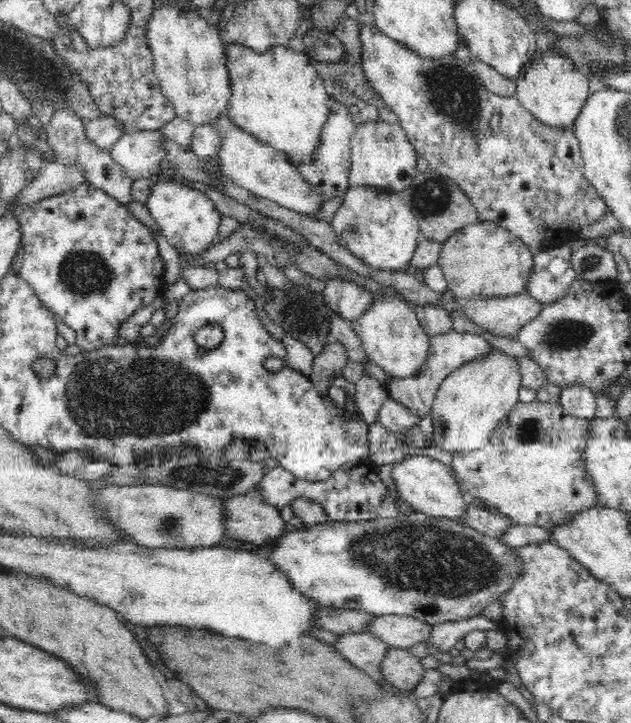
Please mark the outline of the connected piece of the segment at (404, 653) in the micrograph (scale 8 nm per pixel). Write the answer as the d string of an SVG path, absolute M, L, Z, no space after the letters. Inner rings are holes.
M391 647L382 660L381 674L388 684L399 689L413 690L424 678L426 668L422 659L410 653L409 649Z

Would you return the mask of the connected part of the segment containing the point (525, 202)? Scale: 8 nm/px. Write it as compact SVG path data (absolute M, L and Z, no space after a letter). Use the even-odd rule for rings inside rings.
M375 24L365 25L360 31L360 40L363 47L363 65L370 83L374 85L376 91L382 95L382 99L388 103L388 108L392 110L400 121L399 125L403 127L406 132L406 137L410 143L414 143L414 147L418 149L418 156L424 157L429 164L428 170L436 171L442 176L447 176L454 180L454 182L473 200L474 207L478 209L480 221L492 221L502 225L530 245L532 252L541 250L542 248L550 248L560 244L567 244L580 238L580 229L588 224L600 220L606 212L608 207L604 199L598 194L598 191L592 186L592 183L584 175L584 159L576 133L570 130L554 129L553 127L546 127L546 124L538 122L534 119L531 112L522 106L517 96L498 96L492 92L488 92L486 87L482 84L478 73L475 72L474 64L458 60L456 56L447 57L439 60L422 60L420 57L412 53L400 45L395 40L384 36Z

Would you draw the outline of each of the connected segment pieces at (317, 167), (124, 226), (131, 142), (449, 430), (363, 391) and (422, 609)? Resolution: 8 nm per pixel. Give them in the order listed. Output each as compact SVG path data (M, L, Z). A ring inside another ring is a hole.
M330 98L331 114L329 122L322 128L321 144L314 157L314 164L296 164L298 171L302 173L310 184L320 185L326 197L331 199L335 196L342 196L349 188L349 170L351 169L351 134L356 131L354 122L350 119L348 111L333 98Z
M86 182L80 184L76 188L67 190L57 195L50 195L42 197L38 202L30 203L26 205L18 214L16 214L18 221L22 225L22 266L18 275L23 278L34 289L36 296L40 299L40 302L49 309L52 315L58 316L62 319L62 322L66 326L70 326L76 332L75 343L81 347L84 352L100 351L100 348L112 347L116 338L120 336L120 326L122 322L126 322L134 312L138 312L140 308L146 308L150 306L151 302L159 300L164 295L164 284L168 282L164 279L166 269L164 269L165 263L160 256L160 248L158 248L158 242L154 238L154 233L150 231L148 226L142 224L142 220L138 220L130 208L126 204L122 204L116 200L110 193L107 193L102 187L95 187L92 183Z
M162 129L124 133L110 148L112 157L134 180L148 177L166 156L166 133Z
M492 348L456 367L442 381L431 406L432 445L449 452L482 448L489 442L498 423L520 402L522 387L520 361L502 349Z
M365 374L355 384L355 389L356 410L369 425L378 423L380 408L389 399L388 390L370 374Z
M413 512L409 515L402 515L398 518L385 518L366 520L361 523L350 523L347 521L334 521L329 524L304 526L301 530L289 530L281 537L270 552L270 560L280 565L282 571L290 577L290 581L296 585L298 591L305 596L312 598L320 606L346 608L352 610L364 610L376 616L396 615L410 616L418 620L426 621L428 624L442 624L444 622L456 622L462 618L470 618L484 614L484 610L496 600L502 600L514 588L518 578L522 576L522 559L517 554L517 547L502 542L498 538L488 537L478 530L464 525L458 520L450 520L442 517L428 516L421 512Z

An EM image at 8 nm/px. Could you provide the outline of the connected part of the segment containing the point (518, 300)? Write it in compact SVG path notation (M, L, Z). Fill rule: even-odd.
M528 292L504 299L458 301L466 318L494 335L506 337L518 333L522 326L536 320L544 310L544 303L534 299Z

